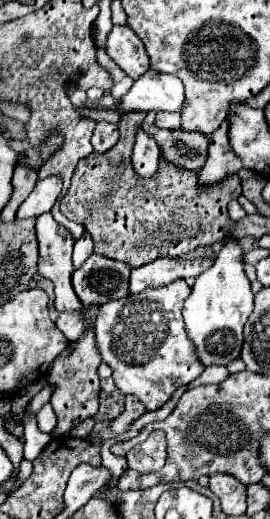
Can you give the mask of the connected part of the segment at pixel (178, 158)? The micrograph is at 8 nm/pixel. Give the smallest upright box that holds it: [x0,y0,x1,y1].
[142,112,208,172]

